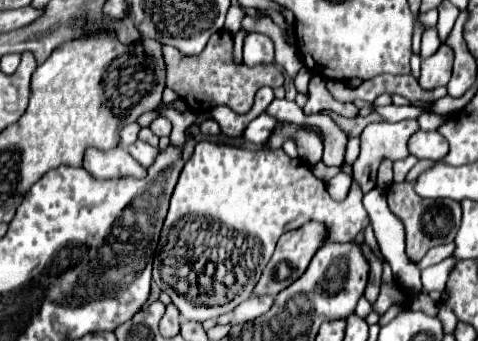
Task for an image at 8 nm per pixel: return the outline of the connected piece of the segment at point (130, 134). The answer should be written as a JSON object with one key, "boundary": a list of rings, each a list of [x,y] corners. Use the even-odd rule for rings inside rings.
{"boundary":[[[135,122],[135,124],[129,124],[129,128],[125,126],[125,128],[121,130],[121,144],[123,144],[123,146],[129,146],[129,144],[137,142],[139,130],[141,130],[141,126],[139,126],[137,122]]]}

